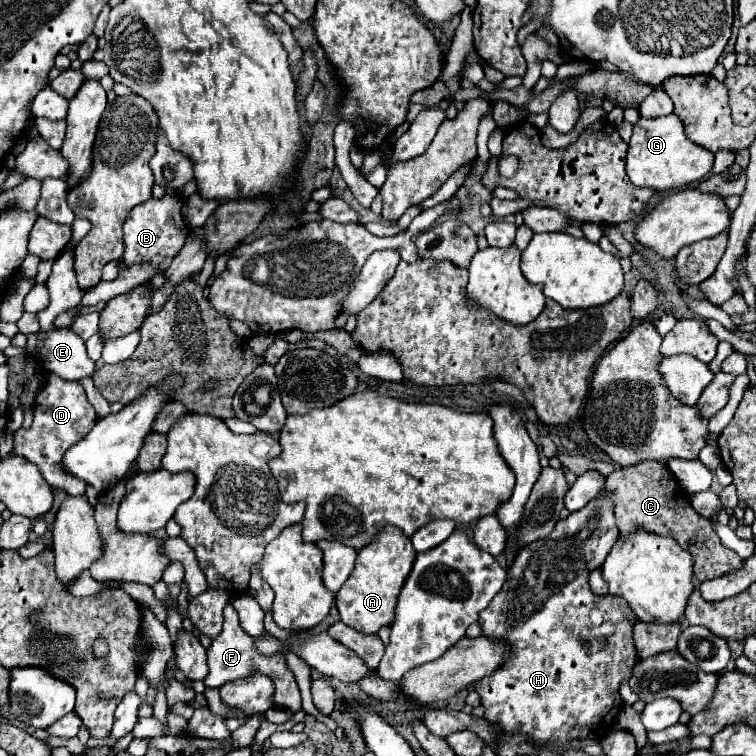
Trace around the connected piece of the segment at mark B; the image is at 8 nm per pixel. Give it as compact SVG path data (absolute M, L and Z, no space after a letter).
M170 192L162 200L150 198L148 202L138 204L130 212L130 216L124 222L126 250L124 250L122 258L118 260L120 270L130 268L132 264L150 264L158 272L164 272L170 266L174 256L182 250L184 240L186 240L186 236L190 232L190 228L182 220L182 204L184 204L184 198L180 194L176 194L176 192Z

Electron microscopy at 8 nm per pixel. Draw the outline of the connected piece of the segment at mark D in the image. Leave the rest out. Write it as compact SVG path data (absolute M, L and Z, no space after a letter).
M48 376L46 388L36 396L34 406L34 422L30 428L20 428L16 431L16 448L14 454L26 458L28 462L36 464L44 480L54 486L66 490L70 496L82 496L86 490L86 484L82 480L76 480L74 476L68 476L60 468L60 460L64 452L76 444L76 440L82 440L96 424L96 412L92 404L86 400L86 392L80 384L60 380L58 376Z

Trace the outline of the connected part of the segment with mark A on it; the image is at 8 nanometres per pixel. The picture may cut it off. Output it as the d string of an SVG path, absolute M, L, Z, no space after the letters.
M384 528L384 532L376 536L376 542L358 552L352 576L348 576L336 594L336 606L342 622L364 634L378 634L382 626L392 626L396 600L408 574L412 572L414 560L416 550L412 548L410 538L406 538L398 528Z

